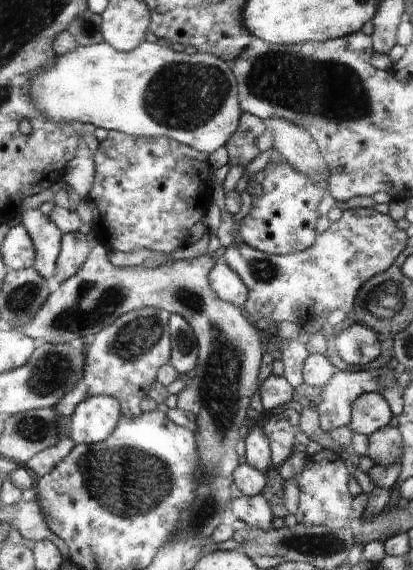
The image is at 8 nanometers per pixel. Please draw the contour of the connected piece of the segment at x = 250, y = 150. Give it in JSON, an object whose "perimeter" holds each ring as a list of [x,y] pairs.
{"perimeter":[[[249,113],[242,114],[240,126],[225,145],[230,166],[241,164],[245,170],[250,161],[260,153],[256,144],[257,138],[265,131],[264,127],[262,119]]]}

